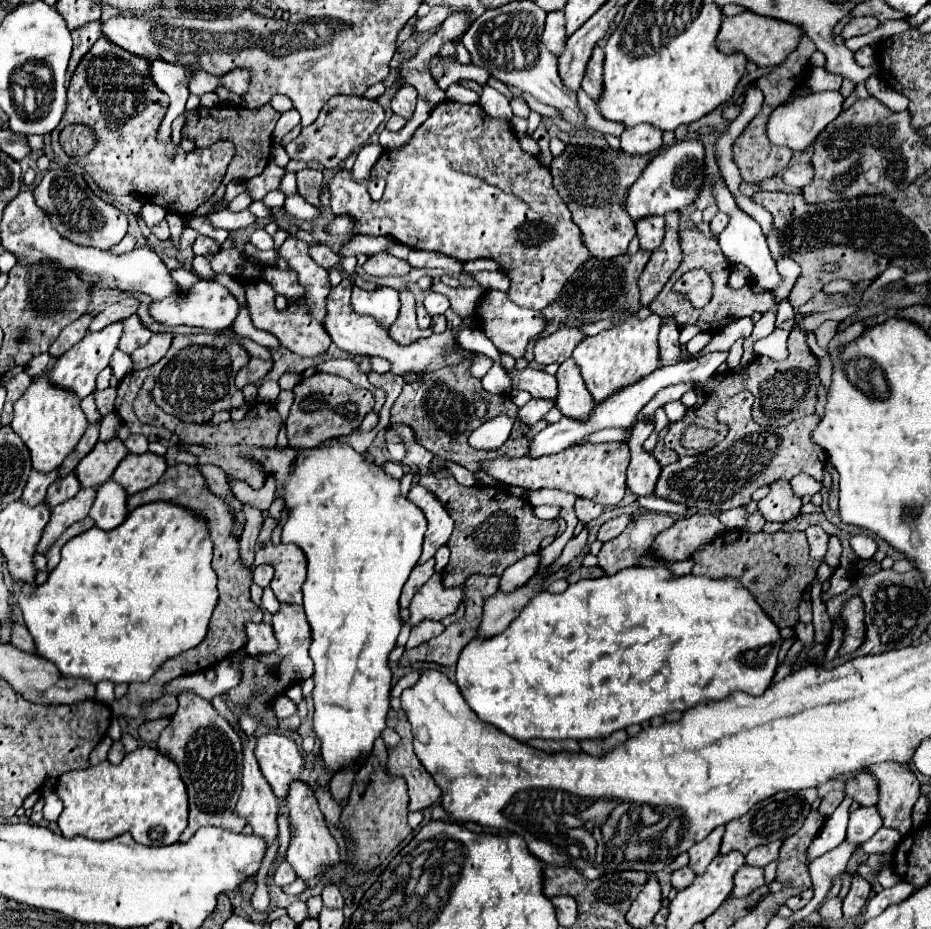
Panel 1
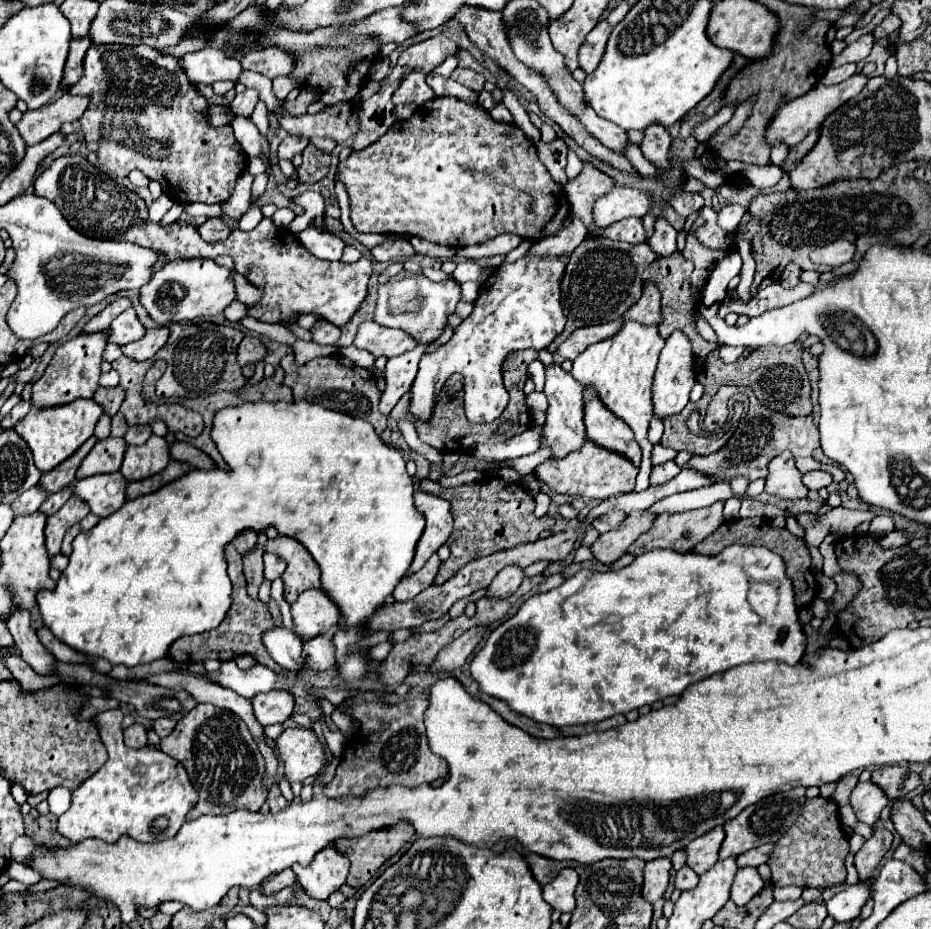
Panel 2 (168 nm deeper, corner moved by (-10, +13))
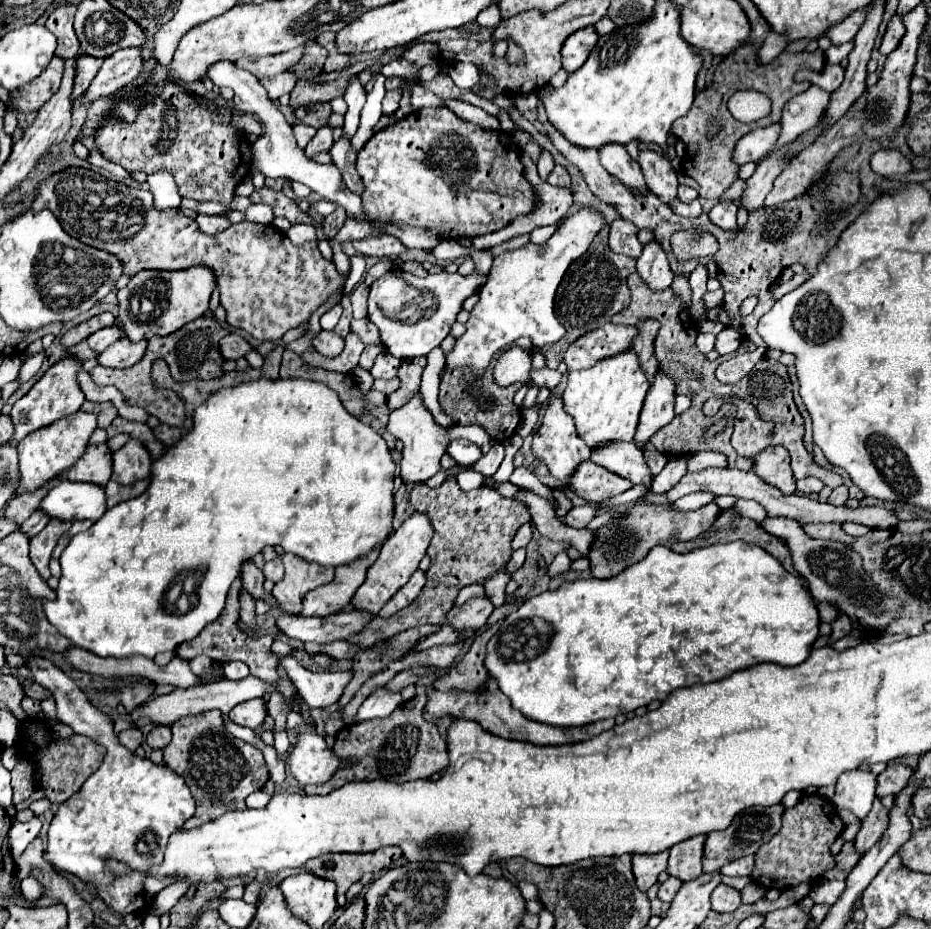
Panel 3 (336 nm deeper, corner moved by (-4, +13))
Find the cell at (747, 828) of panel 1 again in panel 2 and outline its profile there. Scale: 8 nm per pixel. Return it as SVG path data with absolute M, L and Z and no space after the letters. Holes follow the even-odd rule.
M796 787L796 789L790 789L786 793L770 795L762 801L746 807L738 817L724 823L726 839L724 839L722 849L720 849L720 859L726 859L730 855L740 855L740 853L744 853L752 847L758 847L762 843L776 843L784 835L784 831L788 831L788 827L792 827L792 823L800 817L804 803L806 803L806 789Z

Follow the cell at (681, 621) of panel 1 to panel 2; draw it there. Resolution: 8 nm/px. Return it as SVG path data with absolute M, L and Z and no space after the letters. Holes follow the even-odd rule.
M730 545L720 555L702 557L698 553L676 553L668 549L656 549L638 555L630 565L618 571L592 571L580 569L576 575L568 577L560 587L550 589L546 593L532 595L522 603L518 613L508 621L500 623L490 637L486 639L484 647L474 655L470 663L470 673L474 681L480 685L480 691L488 697L504 701L512 711L534 719L536 723L546 723L554 727L566 725L584 725L584 723L598 723L618 713L628 713L632 709L650 705L660 701L668 695L684 693L692 683L698 683L714 673L728 671L742 663L758 663L758 661L782 661L788 665L796 665L804 653L806 637L798 623L798 613L794 605L794 589L792 581L782 573L782 557L768 551L766 547L746 547L746 545Z

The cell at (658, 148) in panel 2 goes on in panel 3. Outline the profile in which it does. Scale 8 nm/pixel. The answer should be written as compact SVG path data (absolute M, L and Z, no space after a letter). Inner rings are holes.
M648 149L640 153L640 167L646 177L648 191L656 195L664 205L672 205L678 189L678 175L672 165L662 155Z

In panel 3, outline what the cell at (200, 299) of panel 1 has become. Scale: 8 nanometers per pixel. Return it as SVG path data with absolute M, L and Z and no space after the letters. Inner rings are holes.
M192 267L192 269L182 269L182 271L140 271L138 275L134 275L128 281L128 285L124 289L120 289L116 293L116 297L118 297L118 319L116 321L120 325L122 337L130 339L132 343L138 343L138 341L150 339L154 335L166 337L166 335L178 331L186 323L204 315L214 287L216 287L216 283L214 283L212 271L208 267Z

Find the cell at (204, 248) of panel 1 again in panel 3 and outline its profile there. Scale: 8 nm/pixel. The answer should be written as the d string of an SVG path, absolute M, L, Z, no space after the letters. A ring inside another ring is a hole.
M198 215L196 223L200 225L200 231L204 231L208 235L216 235L232 225L226 215Z

